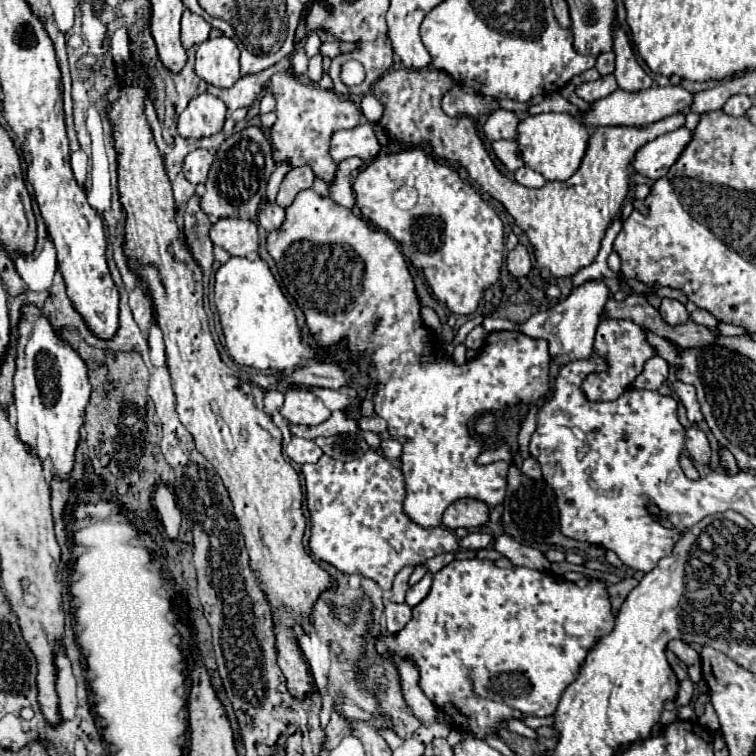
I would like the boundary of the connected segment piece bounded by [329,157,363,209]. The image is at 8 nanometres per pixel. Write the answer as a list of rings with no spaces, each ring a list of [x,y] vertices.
[[[349,157],[349,159],[339,163],[337,173],[335,173],[335,177],[331,179],[331,185],[329,185],[329,197],[335,203],[339,203],[343,207],[349,207],[349,209],[355,205],[355,197],[353,197],[349,175],[355,169],[359,169],[361,165],[363,165],[363,159],[359,159],[359,157]]]

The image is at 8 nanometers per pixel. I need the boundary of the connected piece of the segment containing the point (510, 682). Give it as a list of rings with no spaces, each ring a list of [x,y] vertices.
[[[477,557],[463,559],[463,561],[455,559],[433,575],[433,585],[431,585],[429,595],[419,605],[413,607],[413,619],[397,635],[389,633],[389,635],[379,635],[375,639],[375,651],[379,655],[383,655],[385,659],[391,659],[393,655],[399,655],[401,659],[411,659],[419,671],[419,687],[443,713],[447,713],[451,717],[451,729],[457,727],[459,731],[467,731],[477,739],[485,739],[487,733],[495,733],[497,729],[501,729],[501,707],[511,707],[511,709],[519,711],[519,715],[535,715],[535,717],[553,715],[563,691],[567,689],[567,685],[571,685],[577,679],[579,667],[581,667],[587,651],[595,645],[595,639],[611,633],[613,625],[615,625],[615,617],[611,613],[611,601],[609,601],[603,581],[589,581],[587,587],[579,587],[571,581],[555,579],[555,575],[547,573],[547,571],[535,571],[535,569],[527,569],[527,567],[501,569],[501,567],[493,565],[491,559],[477,559]]]

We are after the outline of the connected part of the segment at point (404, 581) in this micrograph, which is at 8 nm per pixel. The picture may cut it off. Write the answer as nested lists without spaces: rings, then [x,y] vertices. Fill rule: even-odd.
[[[409,565],[409,567],[403,567],[401,571],[399,571],[399,575],[395,577],[395,581],[393,581],[393,597],[391,597],[391,601],[395,601],[395,603],[403,603],[405,601],[405,593],[407,593],[407,589],[409,589],[409,577],[411,577],[411,573],[413,573],[413,567]]]

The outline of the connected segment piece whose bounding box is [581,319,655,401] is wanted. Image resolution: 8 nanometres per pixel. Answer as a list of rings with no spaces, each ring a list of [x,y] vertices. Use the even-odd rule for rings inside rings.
[[[605,319],[599,323],[597,327],[597,335],[595,335],[595,355],[597,357],[605,357],[605,361],[609,363],[607,371],[597,371],[597,373],[589,373],[585,377],[585,381],[581,383],[583,395],[589,401],[615,401],[619,395],[625,393],[625,389],[635,381],[635,377],[643,371],[643,363],[655,355],[653,347],[647,343],[645,333],[639,325],[631,323],[631,321],[617,321],[617,319]],[[607,323],[613,323],[607,329]]]

